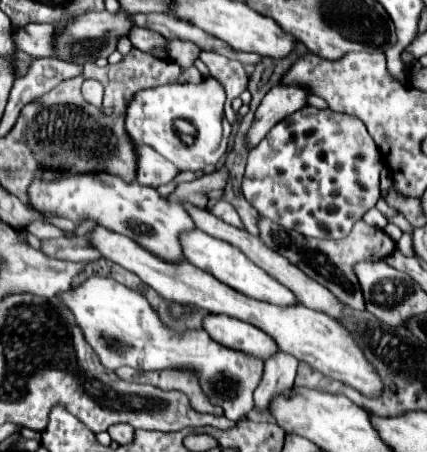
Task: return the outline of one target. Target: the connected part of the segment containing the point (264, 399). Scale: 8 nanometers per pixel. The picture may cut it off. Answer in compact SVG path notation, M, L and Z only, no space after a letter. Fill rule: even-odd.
M277 350L271 358L267 358L263 380L255 390L255 408L267 410L275 394L293 386L295 372L297 372L297 358L291 358L291 354Z

